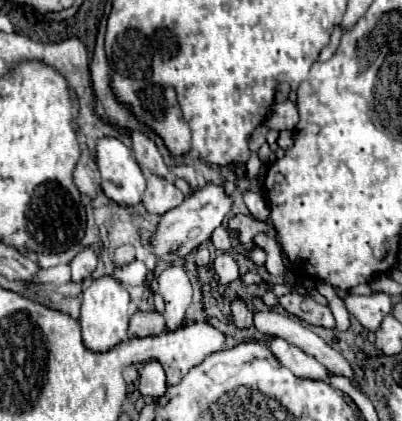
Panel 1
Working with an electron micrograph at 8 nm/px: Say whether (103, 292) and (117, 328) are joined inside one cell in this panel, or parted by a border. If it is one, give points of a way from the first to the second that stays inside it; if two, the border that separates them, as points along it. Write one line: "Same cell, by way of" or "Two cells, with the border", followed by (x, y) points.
Same cell, by way of (108, 303)

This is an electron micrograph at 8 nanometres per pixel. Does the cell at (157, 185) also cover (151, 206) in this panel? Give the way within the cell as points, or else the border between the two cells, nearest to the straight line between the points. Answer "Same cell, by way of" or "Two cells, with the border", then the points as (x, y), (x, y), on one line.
Same cell, by way of (154, 203)

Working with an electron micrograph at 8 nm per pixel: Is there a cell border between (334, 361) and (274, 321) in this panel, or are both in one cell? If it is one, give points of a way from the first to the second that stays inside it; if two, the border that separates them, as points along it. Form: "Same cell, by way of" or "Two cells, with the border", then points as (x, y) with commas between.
Same cell, by way of (306, 339)

